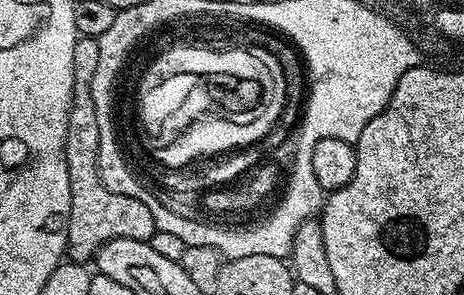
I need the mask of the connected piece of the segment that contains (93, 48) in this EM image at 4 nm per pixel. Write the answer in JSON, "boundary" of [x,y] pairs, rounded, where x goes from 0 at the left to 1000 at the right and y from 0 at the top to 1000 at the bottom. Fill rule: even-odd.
{"boundary":[[[172,122],[159,142],[159,305],[151,346],[151,400],[142,427],[142,576],[151,576],[151,753],[147,756],[144,878],[155,888],[190,888],[211,844],[246,807],[289,807],[325,817],[338,786],[323,712],[297,671],[272,671],[272,658],[246,658],[220,631],[211,590],[211,373],[198,329],[203,237],[211,237],[211,132]]]}

